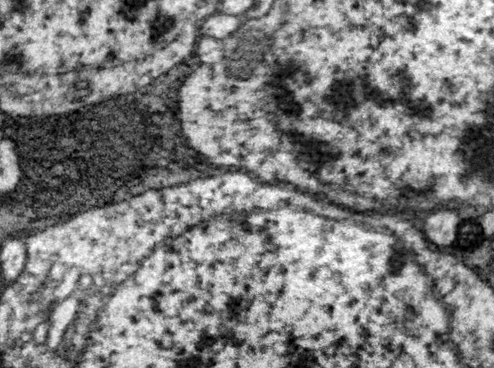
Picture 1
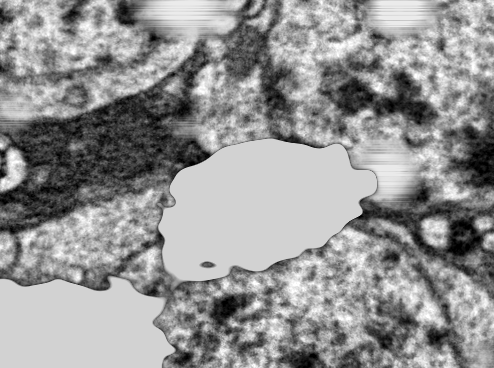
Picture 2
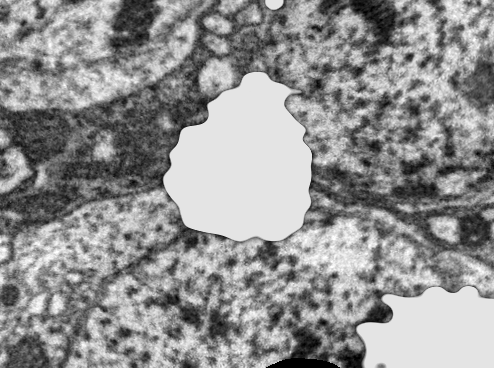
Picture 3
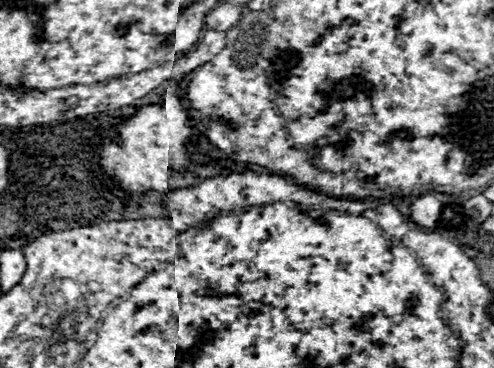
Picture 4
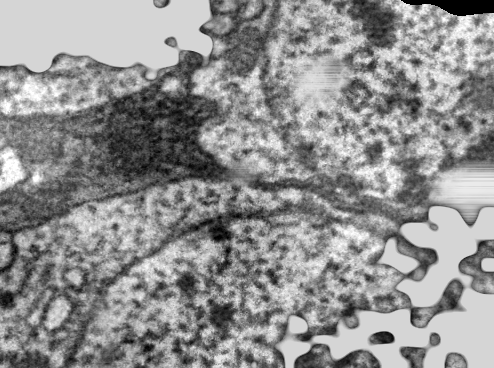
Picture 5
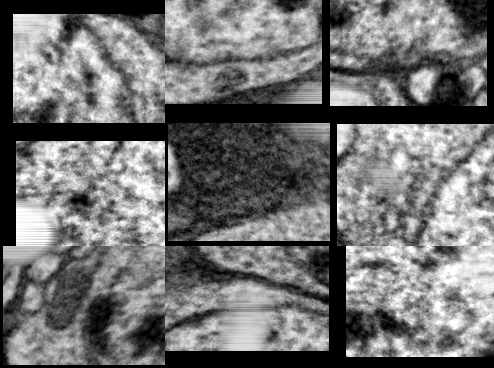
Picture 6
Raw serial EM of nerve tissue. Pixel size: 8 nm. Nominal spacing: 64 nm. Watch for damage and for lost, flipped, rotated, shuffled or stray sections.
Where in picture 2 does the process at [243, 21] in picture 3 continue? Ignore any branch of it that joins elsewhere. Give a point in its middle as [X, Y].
[257, 0]

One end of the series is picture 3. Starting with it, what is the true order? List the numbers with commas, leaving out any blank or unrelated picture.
3, 5, 2, 1, 6, 4

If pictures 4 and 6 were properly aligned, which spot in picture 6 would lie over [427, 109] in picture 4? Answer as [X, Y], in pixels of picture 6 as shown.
[447, 350]

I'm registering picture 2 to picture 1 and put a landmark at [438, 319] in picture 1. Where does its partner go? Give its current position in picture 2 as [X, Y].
[435, 321]

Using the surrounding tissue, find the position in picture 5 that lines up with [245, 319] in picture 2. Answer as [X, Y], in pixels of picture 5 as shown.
[242, 325]

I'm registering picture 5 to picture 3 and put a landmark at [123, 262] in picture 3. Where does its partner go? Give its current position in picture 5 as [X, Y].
[123, 261]

